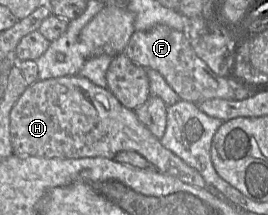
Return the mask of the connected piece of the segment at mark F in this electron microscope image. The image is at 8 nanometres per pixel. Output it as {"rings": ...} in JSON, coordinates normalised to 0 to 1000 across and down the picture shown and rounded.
{"rings":[[[582,112],[545,144],[504,140],[459,251],[537,316],[590,330],[675,465],[720,479],[750,479],[795,456],[877,465],[869,386],[843,358],[799,340],[735,260],[687,153],[627,116]]]}

